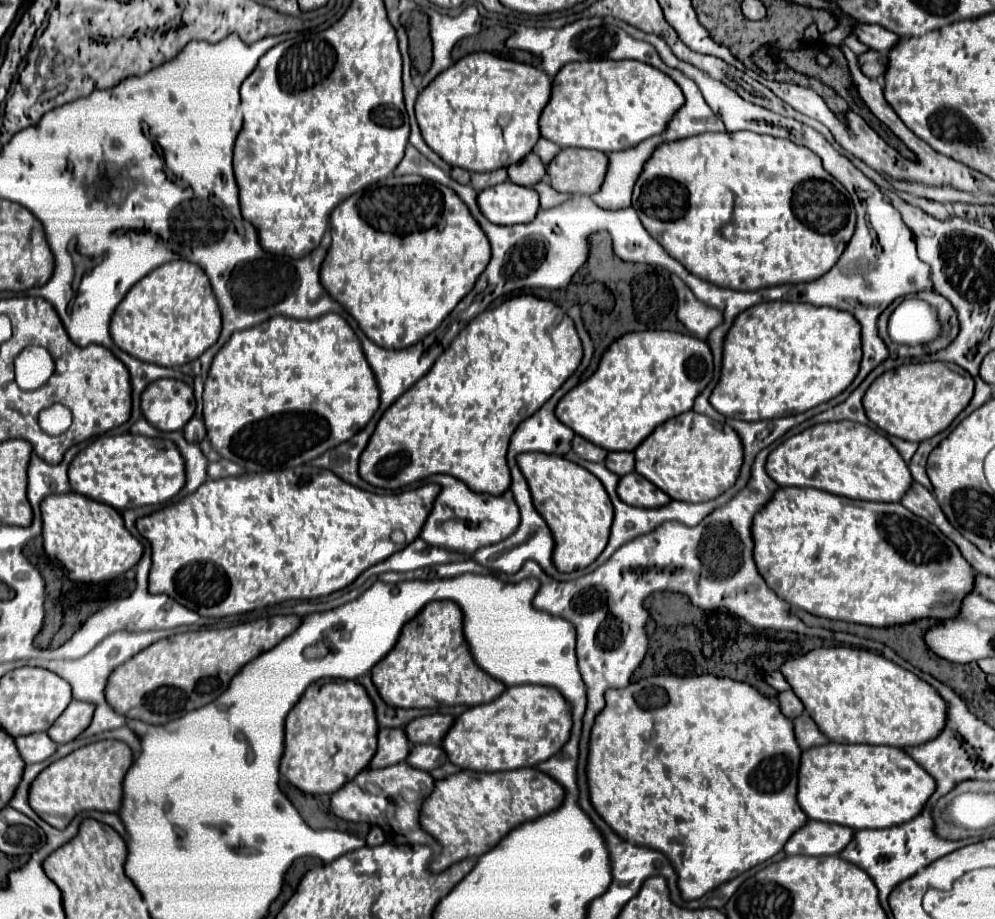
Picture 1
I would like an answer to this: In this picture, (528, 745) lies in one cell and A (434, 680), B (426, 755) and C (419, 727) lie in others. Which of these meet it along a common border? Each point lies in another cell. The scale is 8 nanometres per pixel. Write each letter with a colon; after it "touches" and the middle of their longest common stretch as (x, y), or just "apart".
A: touches (489, 701)
B: touches (445, 752)
C: touches (448, 730)

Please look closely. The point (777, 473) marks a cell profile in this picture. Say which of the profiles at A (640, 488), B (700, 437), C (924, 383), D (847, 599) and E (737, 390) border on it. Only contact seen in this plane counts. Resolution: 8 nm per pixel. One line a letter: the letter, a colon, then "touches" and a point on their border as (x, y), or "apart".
A: apart
B: apart
C: touches (881, 431)
D: touches (839, 495)
E: apart

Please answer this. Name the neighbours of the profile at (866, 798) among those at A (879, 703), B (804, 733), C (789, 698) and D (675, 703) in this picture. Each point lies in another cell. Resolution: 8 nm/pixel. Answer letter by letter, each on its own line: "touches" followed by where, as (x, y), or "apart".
A: touches (867, 744)
B: touches (816, 745)
C: apart
D: touches (797, 788)

